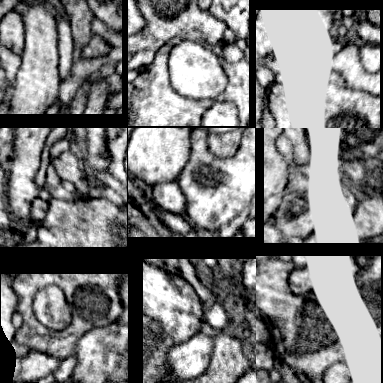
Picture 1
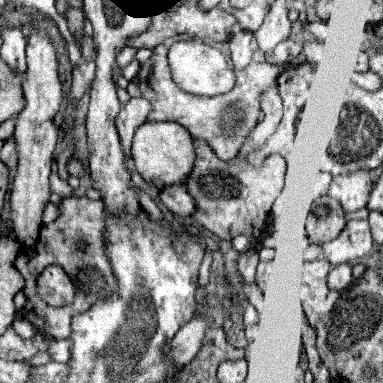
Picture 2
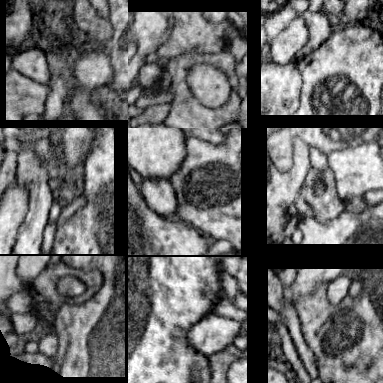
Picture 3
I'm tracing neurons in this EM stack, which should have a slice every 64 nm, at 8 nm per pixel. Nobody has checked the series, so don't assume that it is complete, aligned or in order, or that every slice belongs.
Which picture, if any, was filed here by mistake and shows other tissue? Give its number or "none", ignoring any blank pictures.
none

